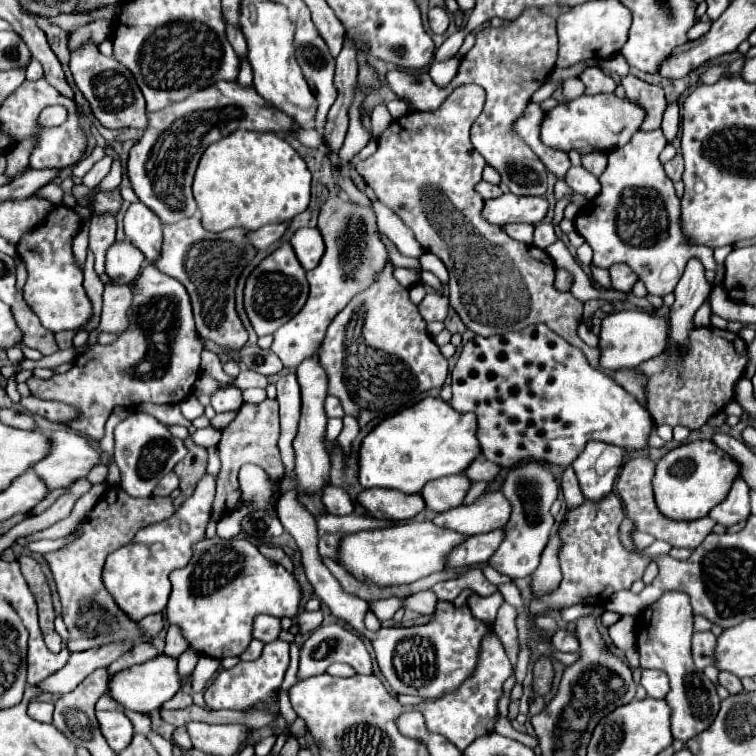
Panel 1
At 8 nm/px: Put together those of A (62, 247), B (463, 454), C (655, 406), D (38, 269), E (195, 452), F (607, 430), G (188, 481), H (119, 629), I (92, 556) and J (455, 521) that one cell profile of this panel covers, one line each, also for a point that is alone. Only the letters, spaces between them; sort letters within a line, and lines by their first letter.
A D
B
C
E G
F
H I
J

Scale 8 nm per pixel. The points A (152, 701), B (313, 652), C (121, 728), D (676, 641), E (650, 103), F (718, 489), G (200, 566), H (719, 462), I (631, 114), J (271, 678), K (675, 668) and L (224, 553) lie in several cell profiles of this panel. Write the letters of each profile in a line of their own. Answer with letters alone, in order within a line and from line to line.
A
B
C
D K
E
F H
G L
I
J

